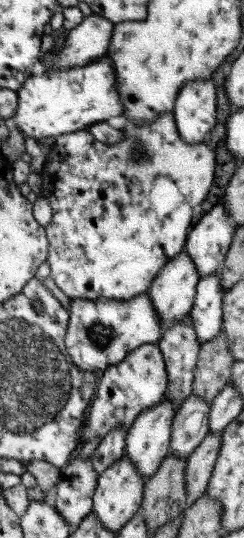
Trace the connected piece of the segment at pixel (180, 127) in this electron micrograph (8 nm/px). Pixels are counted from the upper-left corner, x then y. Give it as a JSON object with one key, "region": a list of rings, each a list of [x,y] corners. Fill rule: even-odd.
{"region":[[[210,79],[185,82],[184,86],[178,90],[171,111],[179,138],[184,144],[206,141],[206,135],[216,120],[216,105],[216,91],[214,91],[214,83]]]}

